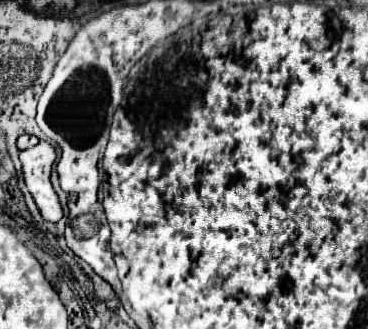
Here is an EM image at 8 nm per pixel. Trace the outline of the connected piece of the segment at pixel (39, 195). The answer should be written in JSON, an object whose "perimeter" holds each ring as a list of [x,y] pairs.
{"perimeter":[[[39,141],[35,147],[21,151],[19,159],[23,167],[23,181],[33,201],[37,203],[43,219],[57,223],[63,217],[63,209],[49,181],[51,165],[55,161],[55,149],[47,141]]]}

